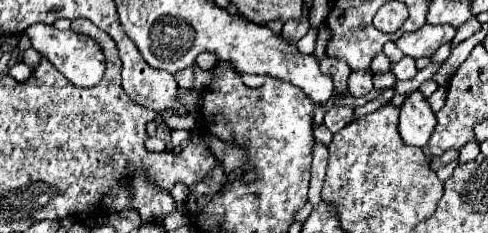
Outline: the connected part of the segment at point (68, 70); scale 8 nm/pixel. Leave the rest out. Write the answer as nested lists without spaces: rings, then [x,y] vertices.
[[[35,23],[25,31],[25,35],[31,39],[31,45],[41,53],[47,55],[47,59],[69,79],[69,83],[79,87],[93,87],[101,81],[105,73],[105,55],[97,43],[93,43],[93,37],[77,33],[73,29],[59,31],[55,27],[45,27],[43,23]]]

